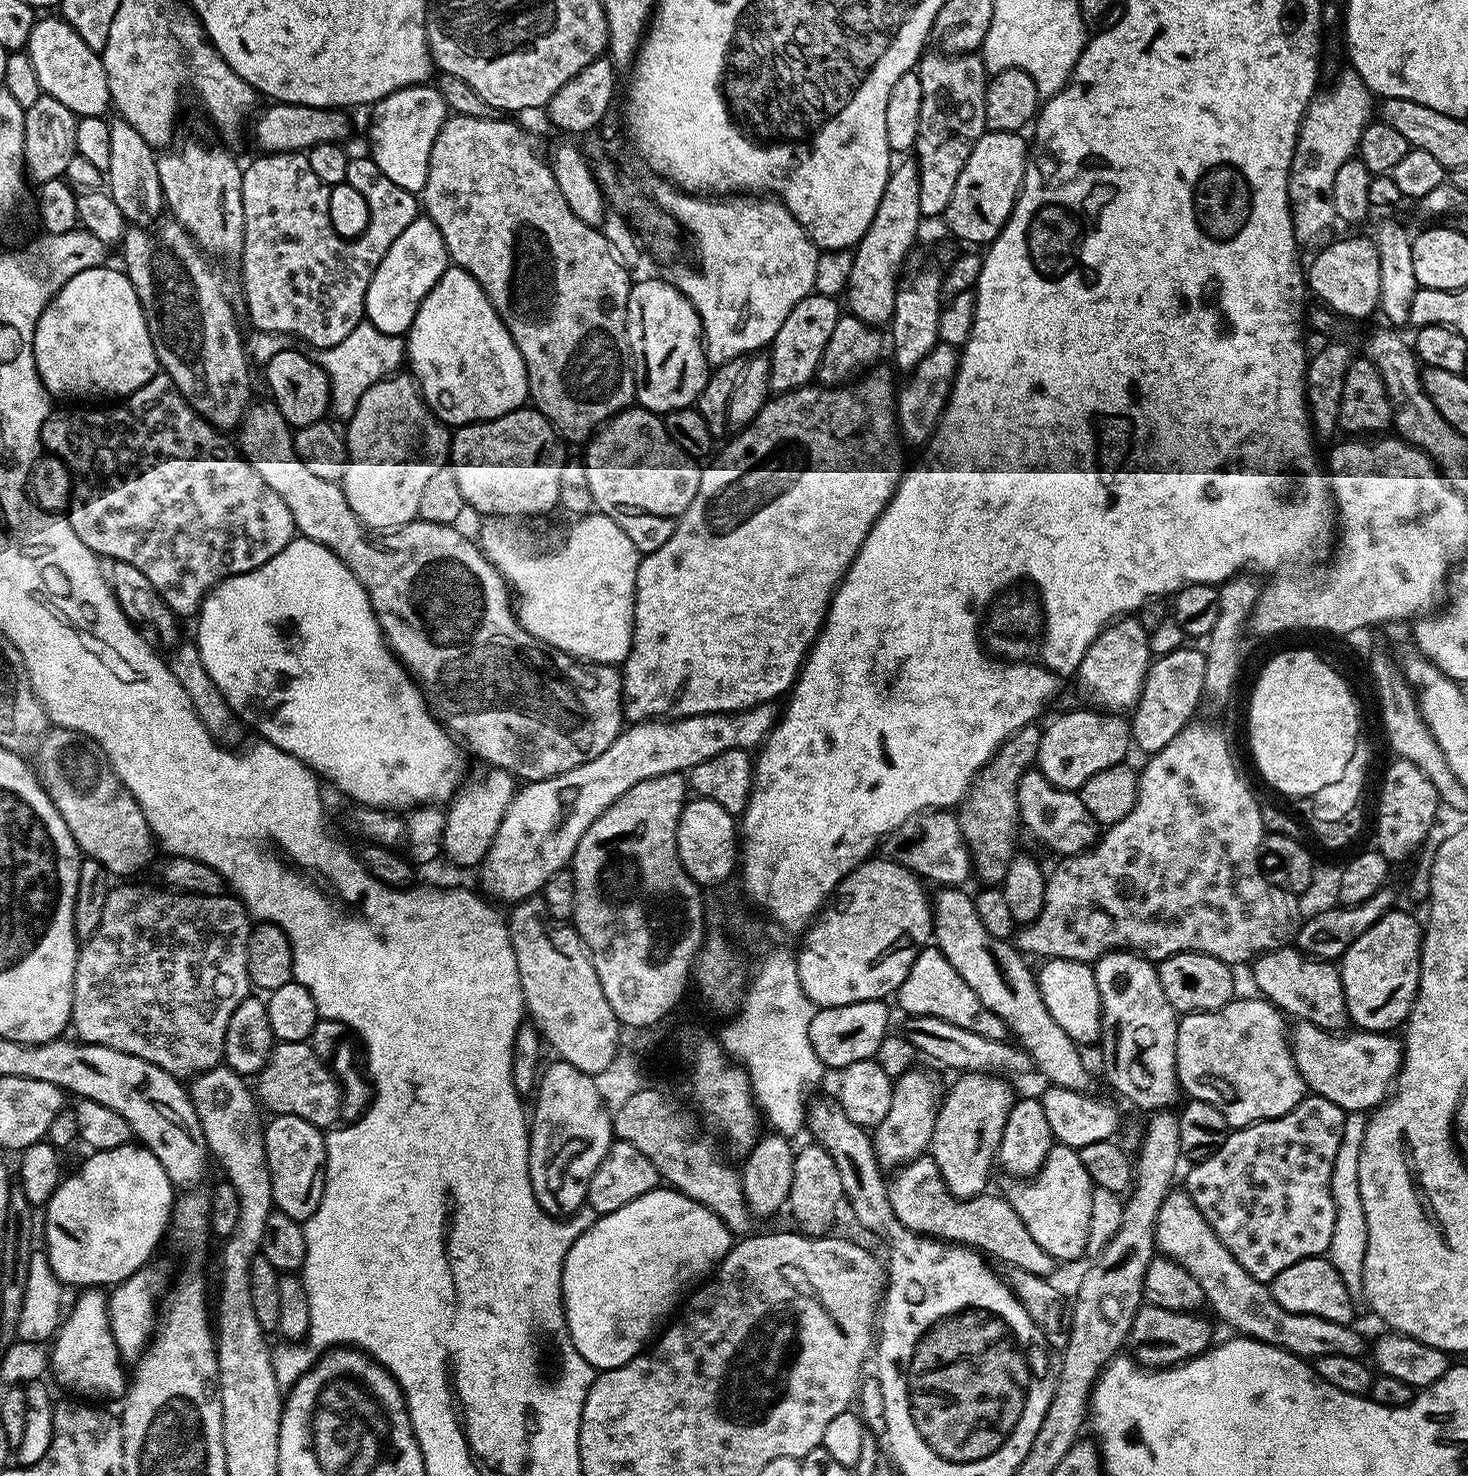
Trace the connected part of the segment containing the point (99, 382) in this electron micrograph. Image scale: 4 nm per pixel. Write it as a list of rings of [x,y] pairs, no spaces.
[[[101,266],[91,268],[90,270],[82,270],[78,274],[74,274],[65,284],[54,293],[52,301],[42,310],[42,314],[36,323],[34,330],[34,362],[36,369],[40,375],[40,381],[44,383],[44,388],[49,396],[59,398],[65,396],[68,402],[88,402],[91,396],[116,396],[112,398],[123,398],[134,394],[134,390],[138,390],[142,386],[146,386],[146,382],[150,382],[150,378],[158,375],[158,361],[156,359],[156,351],[154,350],[154,342],[150,338],[150,330],[146,326],[146,318],[142,306],[138,302],[138,294],[134,290],[134,286],[130,282],[128,273],[119,267],[108,268],[109,266]]]

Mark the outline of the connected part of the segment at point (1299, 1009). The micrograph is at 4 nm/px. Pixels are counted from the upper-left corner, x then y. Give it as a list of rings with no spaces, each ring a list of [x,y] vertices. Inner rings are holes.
[[[1285,946],[1257,956],[1251,961],[1251,968],[1252,980],[1260,991],[1257,993],[1289,1017],[1329,1030],[1343,1029],[1340,1027],[1349,1023],[1340,969],[1333,961],[1313,960],[1312,957],[1305,956],[1299,948]]]

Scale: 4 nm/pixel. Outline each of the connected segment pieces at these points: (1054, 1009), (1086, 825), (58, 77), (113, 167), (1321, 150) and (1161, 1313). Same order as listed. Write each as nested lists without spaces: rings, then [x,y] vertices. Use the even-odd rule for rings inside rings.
[[[1066,958],[1045,959],[1044,964],[1035,973],[1036,984],[1042,994],[1042,1002],[1046,1002],[1046,1010],[1050,1010],[1050,1018],[1070,1034],[1070,1038],[1078,1046],[1095,1045],[1100,1038],[1102,1026],[1102,1002],[1098,994],[1098,982],[1091,963],[1083,964],[1077,960]]]
[[[1038,770],[1027,772],[1018,786],[1018,806],[1020,824],[1028,827],[1028,832],[1044,848],[1057,852],[1057,857],[1078,856],[1096,845],[1102,835],[1099,824],[1082,806],[1079,791],[1059,788],[1048,781]]]
[[[48,14],[37,19],[32,27],[26,49],[30,62],[38,74],[41,93],[50,98],[58,98],[62,106],[67,106],[77,116],[104,116],[109,111],[112,95],[106,78],[101,53],[90,50],[76,31],[59,15]],[[107,110],[107,111],[106,111]]]
[[[113,119],[109,128],[110,166],[106,173],[106,191],[129,225],[155,225],[166,208],[162,182],[158,182],[157,153],[142,138],[142,134],[138,134],[138,130],[134,130],[134,126],[125,120]]]
[[[1345,67],[1336,88],[1329,92],[1317,95],[1308,106],[1308,113],[1304,115],[1304,121],[1298,134],[1298,142],[1292,159],[1292,172],[1288,175],[1288,204],[1292,208],[1292,225],[1296,231],[1296,243],[1300,246],[1312,244],[1315,240],[1325,239],[1324,231],[1336,220],[1334,210],[1334,178],[1342,167],[1342,162],[1353,159],[1357,155],[1362,138],[1362,130],[1374,116],[1374,96],[1369,92],[1366,82],[1356,72],[1355,68]]]
[[[1144,1302],[1134,1314],[1130,1337],[1131,1355],[1141,1365],[1150,1368],[1172,1368],[1175,1364],[1185,1364],[1213,1347],[1212,1324],[1206,1317],[1196,1312],[1179,1312],[1162,1306]]]

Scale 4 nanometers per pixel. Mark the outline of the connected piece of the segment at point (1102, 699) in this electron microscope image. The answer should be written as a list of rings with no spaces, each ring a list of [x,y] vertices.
[[[1132,614],[1112,621],[1094,638],[1090,650],[1080,663],[1078,681],[1084,692],[1093,700],[1097,709],[1109,714],[1124,714],[1135,708],[1142,694],[1144,679],[1148,673],[1148,665],[1154,657],[1148,645],[1148,631],[1142,622]]]

